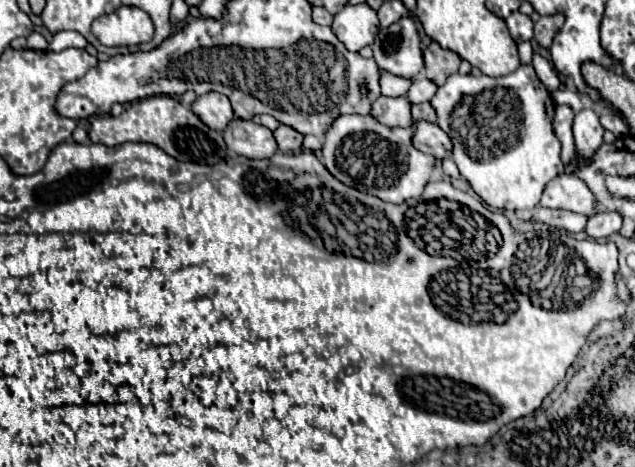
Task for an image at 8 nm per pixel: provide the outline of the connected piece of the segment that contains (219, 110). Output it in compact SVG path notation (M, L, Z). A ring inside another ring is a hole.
M208 92L208 94L200 96L194 102L192 110L196 112L196 116L200 116L200 120L206 126L210 126L218 132L222 132L230 124L230 120L234 118L234 112L230 108L230 100L218 92Z

